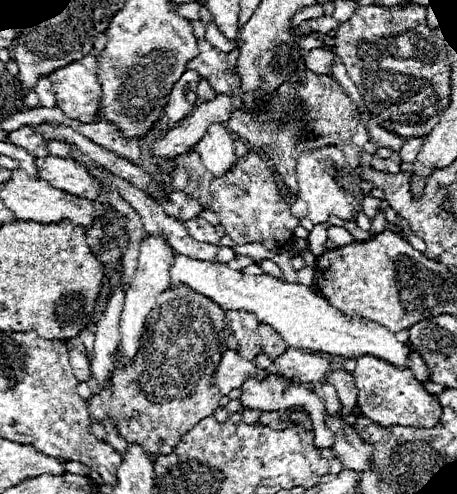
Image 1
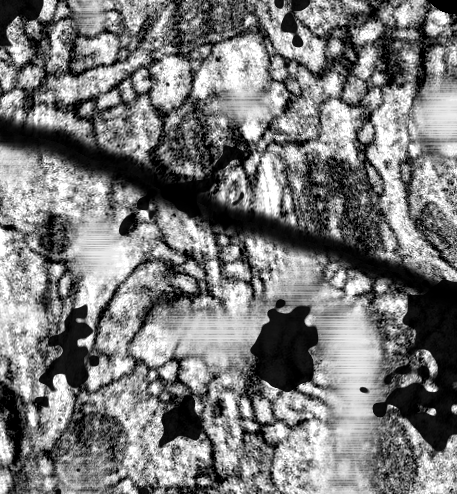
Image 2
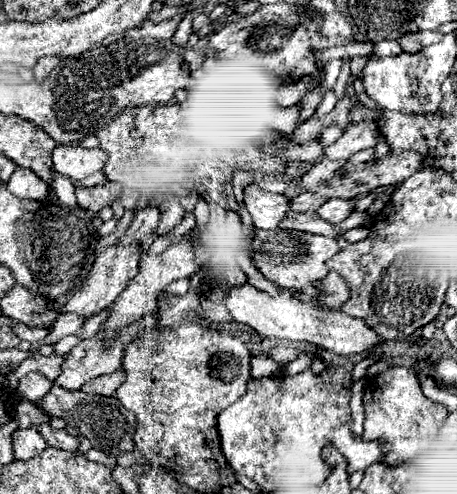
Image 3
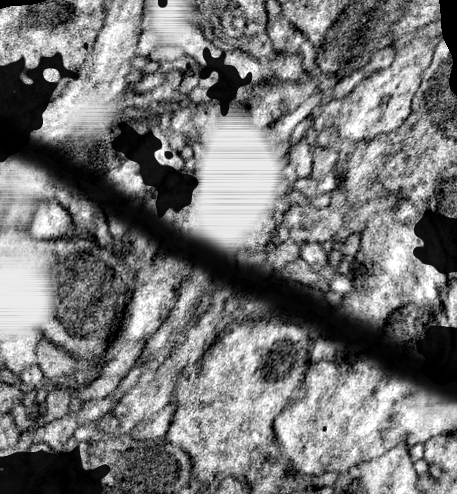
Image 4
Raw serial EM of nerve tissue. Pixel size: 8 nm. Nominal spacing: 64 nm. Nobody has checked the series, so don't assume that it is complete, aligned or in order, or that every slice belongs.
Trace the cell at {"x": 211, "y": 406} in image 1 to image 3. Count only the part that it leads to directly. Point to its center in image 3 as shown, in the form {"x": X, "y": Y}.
{"x": 335, "y": 292}

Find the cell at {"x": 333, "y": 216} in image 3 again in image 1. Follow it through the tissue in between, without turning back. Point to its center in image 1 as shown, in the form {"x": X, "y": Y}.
{"x": 271, "y": 393}

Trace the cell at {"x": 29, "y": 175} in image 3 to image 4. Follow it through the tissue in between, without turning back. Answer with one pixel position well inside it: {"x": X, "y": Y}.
{"x": 48, "y": 219}

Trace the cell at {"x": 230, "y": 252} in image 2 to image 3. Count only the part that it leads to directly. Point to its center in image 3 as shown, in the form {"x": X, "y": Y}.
{"x": 206, "y": 301}

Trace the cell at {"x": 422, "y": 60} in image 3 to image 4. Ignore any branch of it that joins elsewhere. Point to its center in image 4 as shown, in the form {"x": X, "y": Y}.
{"x": 359, "y": 113}

